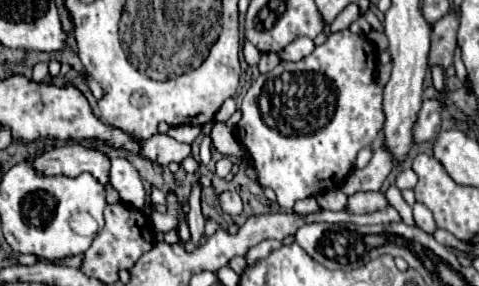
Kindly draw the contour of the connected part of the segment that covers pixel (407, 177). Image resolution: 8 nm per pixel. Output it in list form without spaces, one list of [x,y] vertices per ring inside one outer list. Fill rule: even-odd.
[[[407,168],[407,170],[403,170],[399,176],[397,176],[397,188],[399,190],[403,190],[403,188],[415,188],[415,184],[417,184],[417,174],[411,170],[411,168]]]

